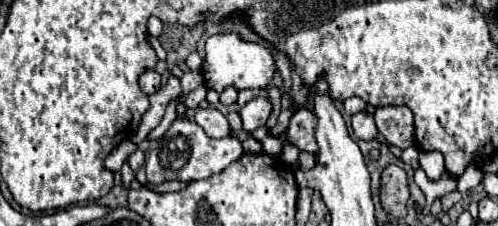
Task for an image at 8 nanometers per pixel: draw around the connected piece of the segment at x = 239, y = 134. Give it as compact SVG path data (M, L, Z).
M209 107L209 109L197 109L193 119L195 119L195 123L197 123L207 135L211 135L211 137L235 137L235 139L239 139L241 143L243 143L245 139L253 137L251 133L245 133L245 129L233 131L233 129L229 127L229 123L227 123L227 117L225 117L223 113L219 113L217 109L213 109L213 107Z

